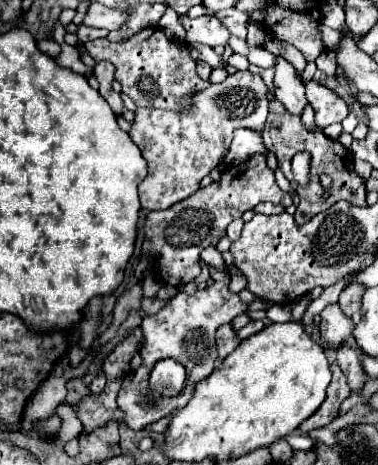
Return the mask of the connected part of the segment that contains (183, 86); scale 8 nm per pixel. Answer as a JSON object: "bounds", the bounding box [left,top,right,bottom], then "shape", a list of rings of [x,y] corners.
{"bounds":[84,27,210,109],"shape":[[[158,27],[142,29],[130,39],[112,43],[106,37],[84,43],[86,51],[96,61],[112,61],[116,67],[116,79],[122,83],[122,91],[134,99],[138,107],[158,107],[158,109],[180,109],[178,105],[184,97],[198,89],[206,89],[210,83],[200,79],[196,73],[196,61],[190,57],[190,47],[180,41],[172,41]]]}

